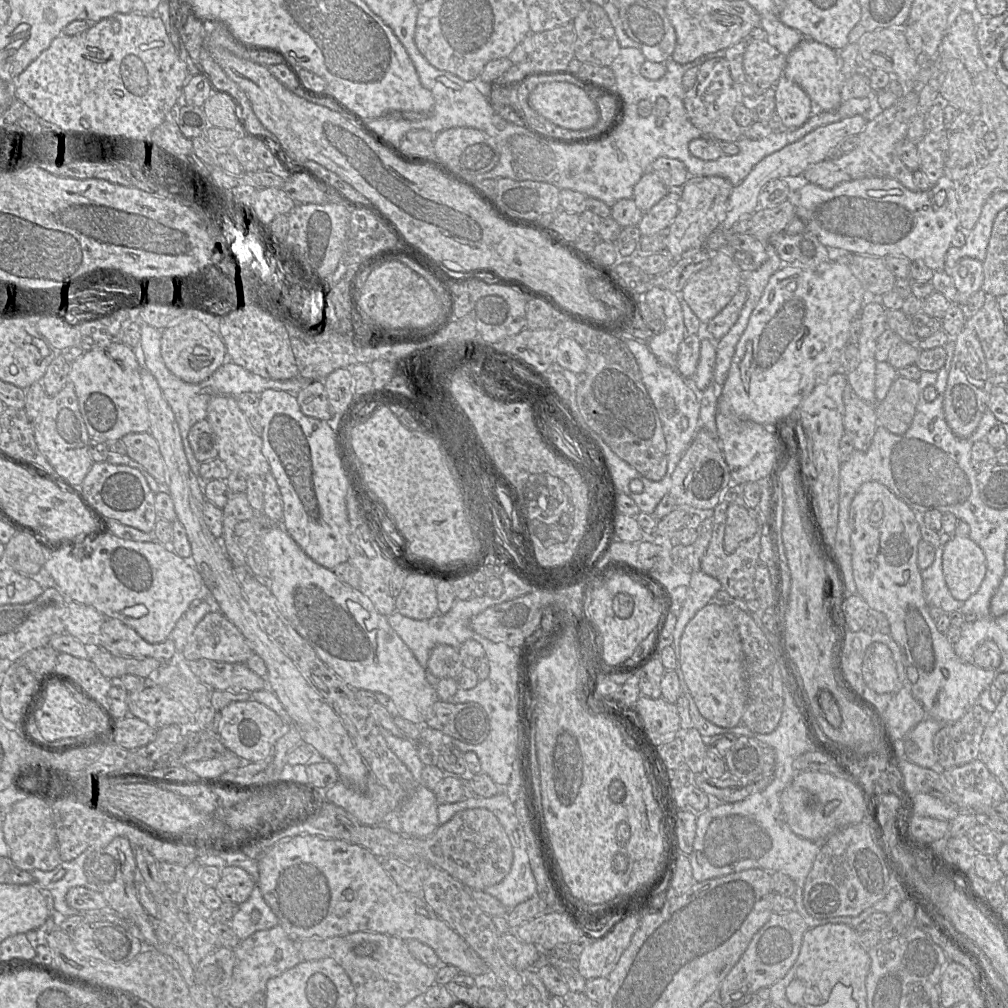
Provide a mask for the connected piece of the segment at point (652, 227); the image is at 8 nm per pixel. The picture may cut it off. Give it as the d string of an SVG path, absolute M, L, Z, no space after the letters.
M669 189L669 192L650 210L643 213L638 228L642 236L653 235L667 229L679 211L680 191Z

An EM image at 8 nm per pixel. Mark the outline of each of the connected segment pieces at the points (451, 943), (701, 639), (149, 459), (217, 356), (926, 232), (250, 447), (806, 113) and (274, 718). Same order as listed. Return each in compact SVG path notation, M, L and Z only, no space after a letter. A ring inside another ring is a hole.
M295 836L289 840L282 840L270 848L258 861L259 867L259 888L265 902L278 918L278 925L295 940L306 940L310 938L333 938L345 936L355 932L373 932L397 937L403 941L417 940L430 947L438 956L441 965L452 965L460 973L469 974L475 978L488 979L489 967L485 961L474 951L474 949L447 923L445 923L424 901L421 895L411 895L400 889L382 868L380 860L368 849L356 844L350 844L343 840L331 840L316 836ZM351 890L352 899L345 897L345 891Z
M711 601L688 622L680 639L680 668L701 715L716 726L741 724L747 701L744 654L738 629L725 604Z
M129 433L121 440L126 447L126 454L141 464L159 485L165 487L166 467L159 446L150 433Z
M188 319L162 330L160 353L168 370L186 383L198 384L209 378L228 359L223 340L198 319Z
M944 174L933 187L926 191L909 190L896 179L888 177L857 179L849 182L843 182L832 189L823 189L802 179L798 182L798 194L799 204L796 207L796 217L800 218L804 222L806 231L813 234L829 250L836 253L856 253L880 258L884 258L888 255L900 256L908 259L909 261L922 260L933 271L945 270L946 253L952 246L952 240L956 232L959 230L959 204L957 199L956 183L953 182L946 174Z
M229 395L213 397L207 406L206 420L216 435L218 458L226 464L229 471L246 476L265 476L270 471L269 463L262 453L262 438L252 430L237 405L236 397Z
M784 75L775 84L775 111L785 130L803 126L815 112L815 106L808 94Z
M255 700L234 701L223 709L219 738L226 749L249 762L264 761L277 740L286 732L286 724L270 708Z

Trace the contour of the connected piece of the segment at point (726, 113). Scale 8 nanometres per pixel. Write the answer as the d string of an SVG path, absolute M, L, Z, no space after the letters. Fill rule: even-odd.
M713 58L698 66L694 85L686 91L684 106L691 123L702 135L716 141L736 142L743 137L743 129L733 118L736 106L742 104L740 85L731 76L729 66L724 58Z

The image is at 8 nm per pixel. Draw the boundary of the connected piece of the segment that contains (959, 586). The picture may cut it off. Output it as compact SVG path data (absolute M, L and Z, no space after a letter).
M953 535L944 546L942 570L952 596L966 601L980 587L986 574L983 550L968 536Z

